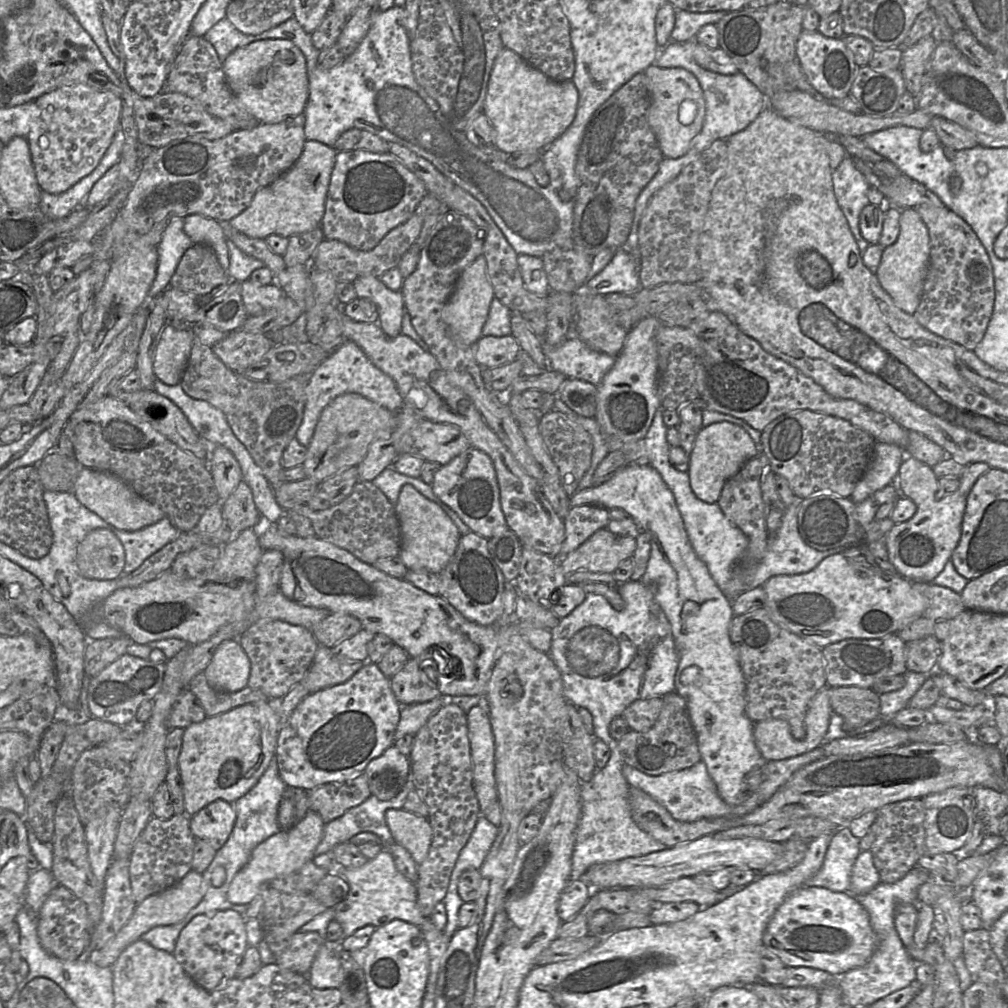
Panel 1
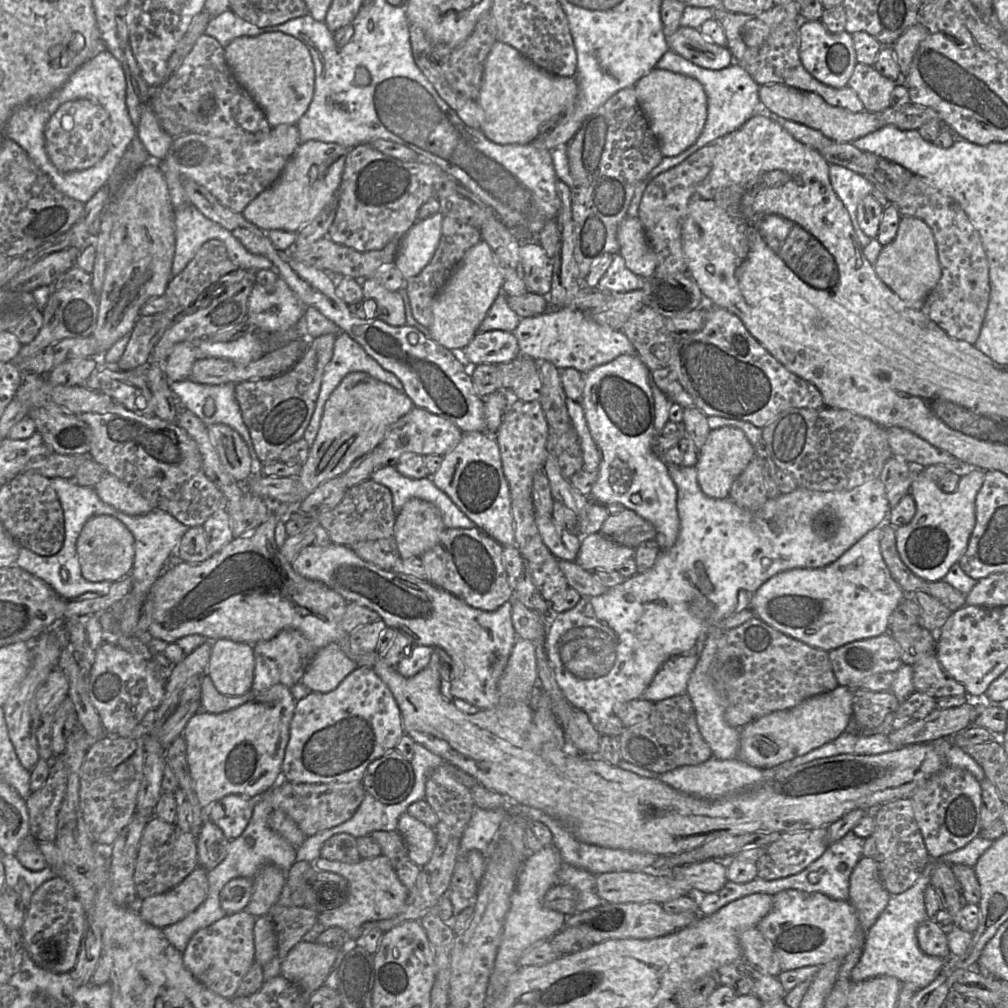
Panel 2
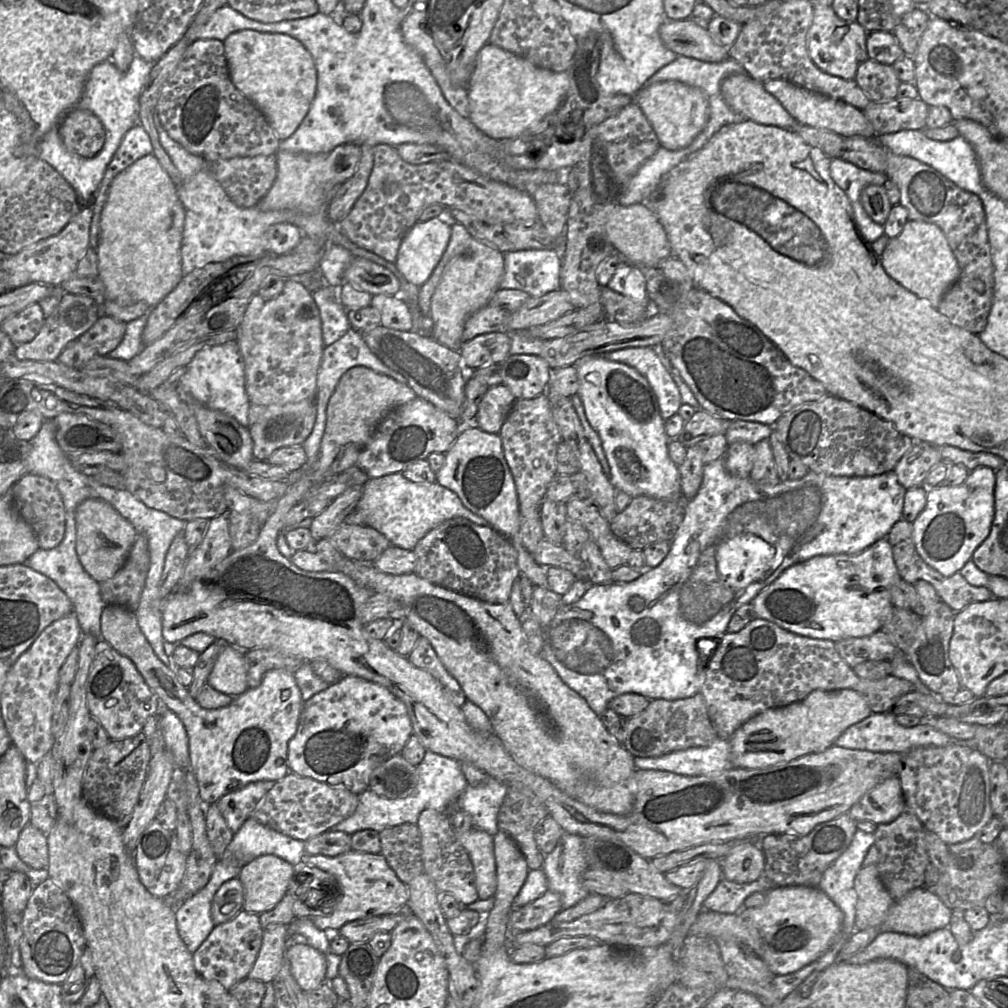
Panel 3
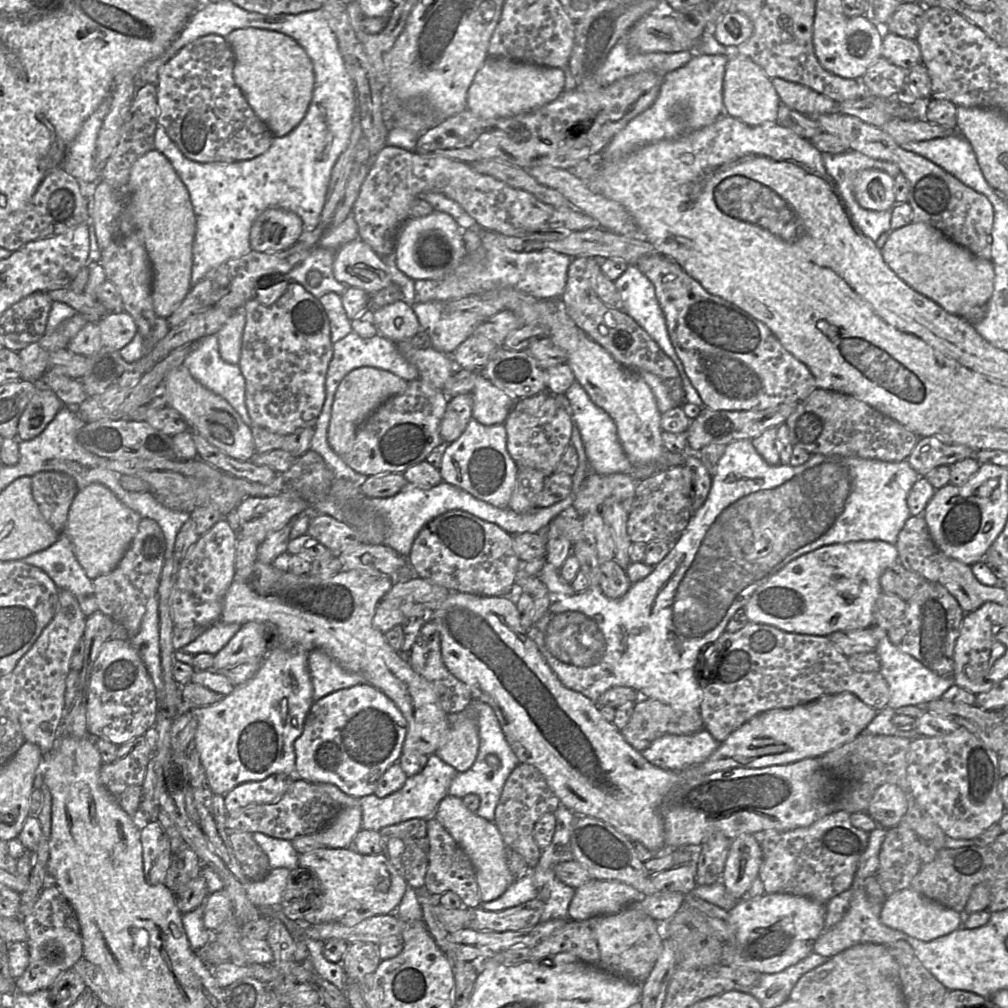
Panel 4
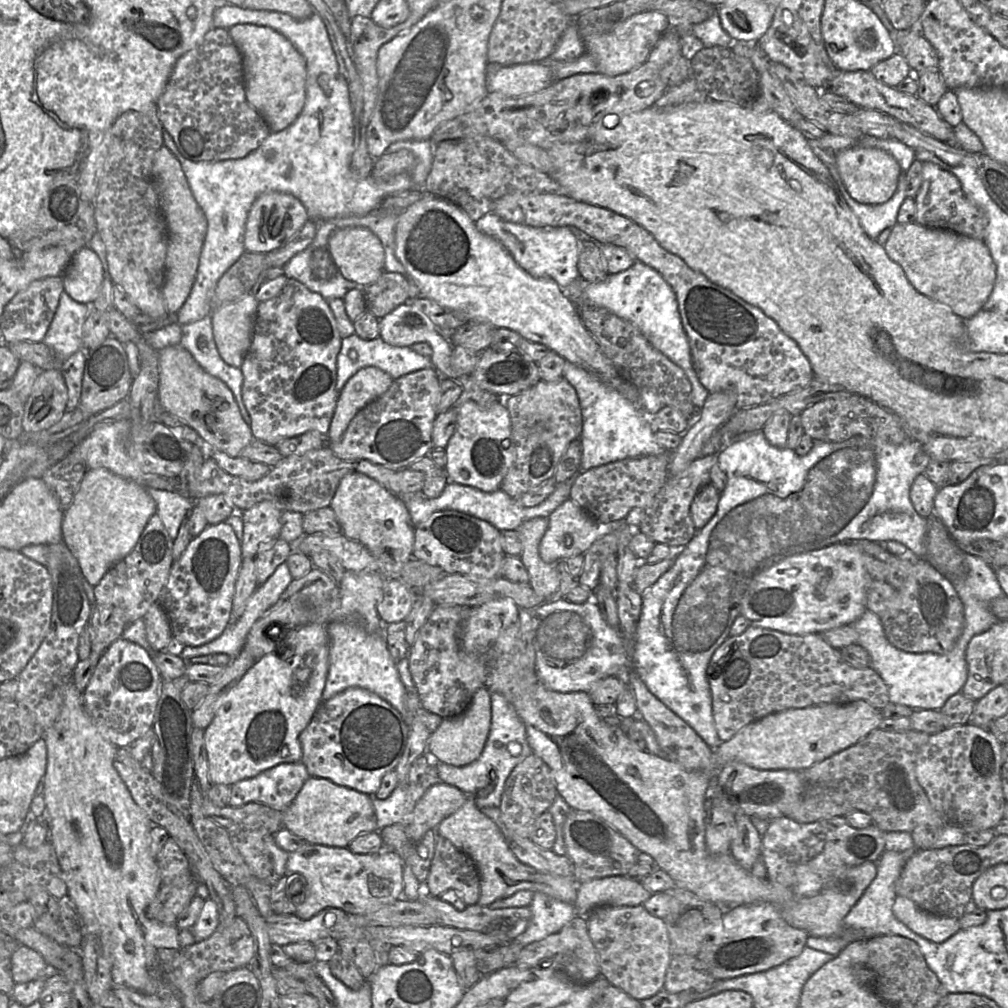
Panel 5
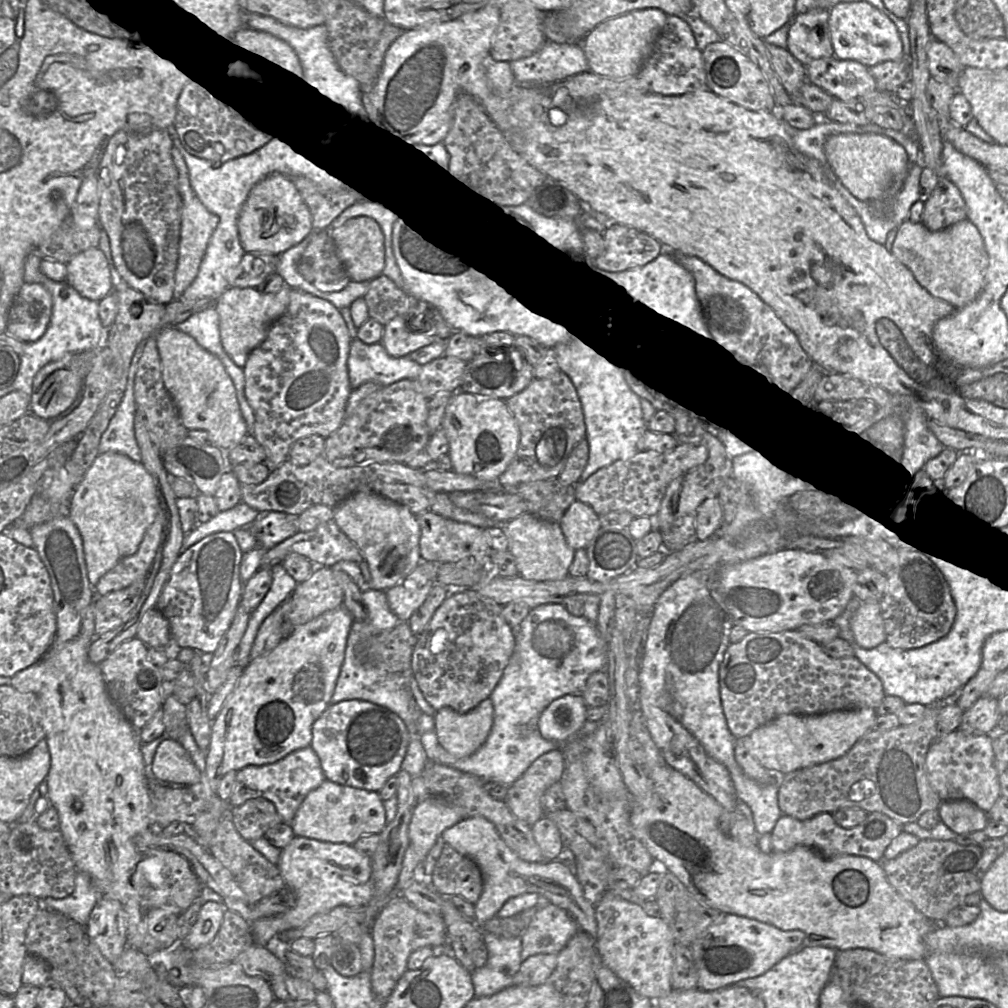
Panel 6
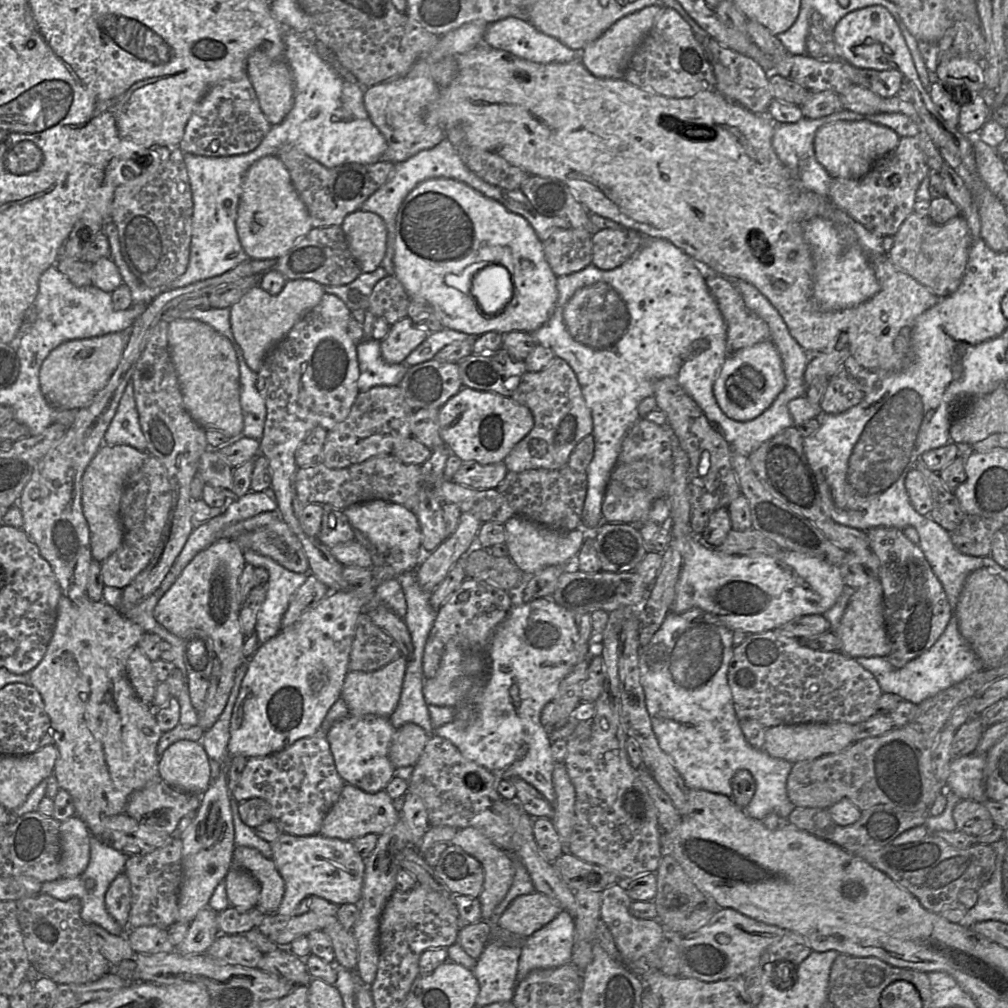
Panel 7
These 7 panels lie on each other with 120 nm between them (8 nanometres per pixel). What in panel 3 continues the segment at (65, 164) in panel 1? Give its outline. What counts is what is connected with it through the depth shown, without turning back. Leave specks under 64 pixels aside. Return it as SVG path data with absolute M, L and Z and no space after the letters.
M88 110L68 112L58 125L66 148L81 157L93 158L103 148L106 132L100 119Z

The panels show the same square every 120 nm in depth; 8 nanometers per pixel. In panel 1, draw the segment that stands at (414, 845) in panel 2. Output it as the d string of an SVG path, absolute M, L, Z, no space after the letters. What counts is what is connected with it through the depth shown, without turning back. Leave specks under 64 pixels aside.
M404 808L389 809L386 823L393 840L406 848L417 865L427 857L432 841L432 828L427 816Z

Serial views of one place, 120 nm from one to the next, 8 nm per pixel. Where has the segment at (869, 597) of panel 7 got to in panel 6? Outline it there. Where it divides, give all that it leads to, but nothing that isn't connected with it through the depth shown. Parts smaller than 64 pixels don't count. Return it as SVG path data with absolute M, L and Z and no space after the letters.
M861 602L850 625L857 644L862 648L872 649L886 641L880 602Z

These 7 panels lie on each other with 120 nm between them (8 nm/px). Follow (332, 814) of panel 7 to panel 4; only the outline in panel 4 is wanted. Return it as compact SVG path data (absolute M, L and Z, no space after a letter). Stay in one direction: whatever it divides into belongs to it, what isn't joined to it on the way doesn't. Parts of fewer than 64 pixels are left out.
M320 784L322 790L338 805L339 811L329 824L312 835L325 848L347 848L361 830L362 808L359 798L345 794L333 784Z

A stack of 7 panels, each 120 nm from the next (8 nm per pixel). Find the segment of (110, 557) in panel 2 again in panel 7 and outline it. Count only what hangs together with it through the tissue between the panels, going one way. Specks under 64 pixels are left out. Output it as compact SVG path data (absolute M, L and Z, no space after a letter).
M103 443L84 472L82 511L89 526L92 559L97 562L104 562L122 543L121 496L128 479L141 468L147 456L146 451L139 451L129 445Z

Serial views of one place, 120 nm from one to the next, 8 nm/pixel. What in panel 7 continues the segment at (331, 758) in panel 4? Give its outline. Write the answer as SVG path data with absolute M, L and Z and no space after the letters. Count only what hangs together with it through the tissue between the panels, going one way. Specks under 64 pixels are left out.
M347 715L326 732L330 750L340 777L345 783L367 793L385 790L395 776L396 768L389 760L389 748L396 728L387 717Z

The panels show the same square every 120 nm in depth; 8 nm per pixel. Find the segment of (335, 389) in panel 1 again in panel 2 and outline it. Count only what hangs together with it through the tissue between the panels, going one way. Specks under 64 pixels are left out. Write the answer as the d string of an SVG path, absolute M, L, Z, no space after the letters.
M339 332L334 342L332 357L324 369L321 386L313 415L303 435L303 439L306 441L309 447L313 445L315 438L318 434L320 421L324 410L324 405L328 400L329 396L337 388L337 386L340 384L342 379L347 374L357 371L365 372L370 376L372 376L373 378L380 380L386 384L389 384L390 386L394 387L399 391L403 391L404 389L401 381L393 373L382 368L380 364L376 362L373 358L371 358L363 350L363 348L356 341L354 341L347 333Z

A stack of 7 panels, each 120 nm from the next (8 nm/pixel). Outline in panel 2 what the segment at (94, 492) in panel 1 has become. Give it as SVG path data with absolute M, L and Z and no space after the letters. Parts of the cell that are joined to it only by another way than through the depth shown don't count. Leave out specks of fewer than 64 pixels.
M108 472L102 475L94 489L103 502L125 514L145 515L154 509L131 486Z

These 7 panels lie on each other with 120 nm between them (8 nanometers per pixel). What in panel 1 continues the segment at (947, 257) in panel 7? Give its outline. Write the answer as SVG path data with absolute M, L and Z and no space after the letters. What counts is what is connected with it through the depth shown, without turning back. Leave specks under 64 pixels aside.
M915 208L901 209L897 240L885 247L875 273L880 285L895 305L907 314L913 315L919 305L930 258L928 229Z

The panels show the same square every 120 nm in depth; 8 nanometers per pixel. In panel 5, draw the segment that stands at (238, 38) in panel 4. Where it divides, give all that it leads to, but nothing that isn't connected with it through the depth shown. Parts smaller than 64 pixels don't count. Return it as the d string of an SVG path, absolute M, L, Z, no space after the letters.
M235 24L229 28L243 59L247 102L257 110L272 132L290 126L301 113L306 100L306 61L291 41L268 26Z

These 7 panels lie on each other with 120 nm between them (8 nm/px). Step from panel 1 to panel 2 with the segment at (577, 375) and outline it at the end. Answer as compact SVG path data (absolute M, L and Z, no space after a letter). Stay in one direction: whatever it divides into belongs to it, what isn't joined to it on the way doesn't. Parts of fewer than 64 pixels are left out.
M559 308L550 309L538 316L521 318L512 332L517 339L521 355L533 360L547 360L559 370L574 368L586 374L620 355L636 354L633 344L624 332L597 323L587 312Z

